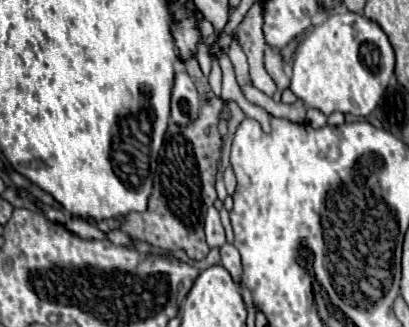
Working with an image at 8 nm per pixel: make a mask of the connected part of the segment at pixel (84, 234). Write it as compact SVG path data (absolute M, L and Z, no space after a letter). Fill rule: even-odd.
M69 217L68 221L66 223L66 227L76 234L77 236L87 239L87 240L104 240L106 238L106 234L102 231L100 231L98 228L90 225L88 222L82 219Z

